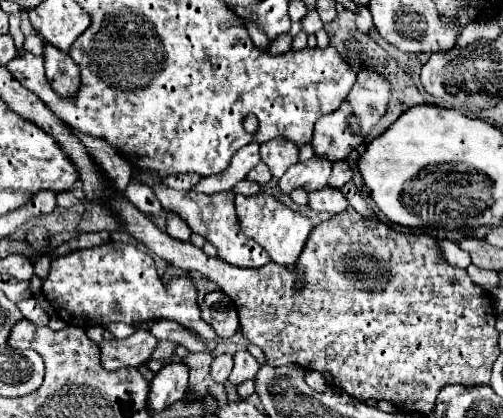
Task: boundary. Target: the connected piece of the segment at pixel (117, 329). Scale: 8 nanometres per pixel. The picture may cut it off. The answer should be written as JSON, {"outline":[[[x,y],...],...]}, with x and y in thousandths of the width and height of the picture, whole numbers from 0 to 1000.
{"outline":[[[219,775],[219,780],[207,780],[227,809],[250,809],[250,804],[258,804],[262,794],[266,794],[266,785],[262,780],[254,780],[254,775]]]}

